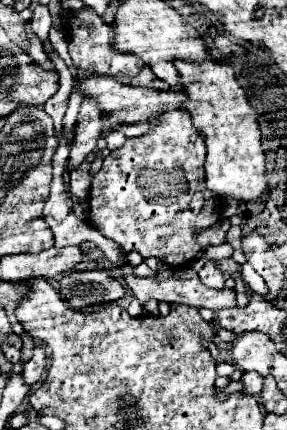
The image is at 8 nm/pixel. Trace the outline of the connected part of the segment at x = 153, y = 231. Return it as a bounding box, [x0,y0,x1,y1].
[88,107,222,267]

